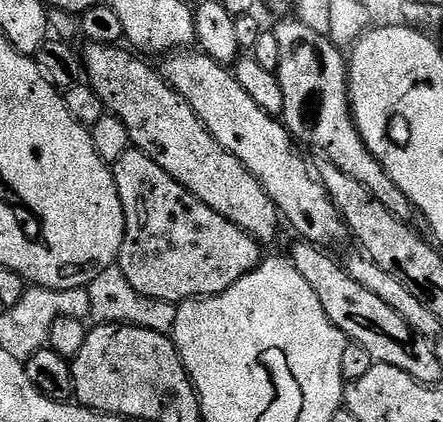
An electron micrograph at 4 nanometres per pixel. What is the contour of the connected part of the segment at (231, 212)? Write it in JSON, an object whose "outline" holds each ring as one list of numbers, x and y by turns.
{"outline":[[88,43,82,51,86,81,102,97,109,115,116,115,130,133,130,144,144,151,163,171,170,173,194,197,201,199,214,213,226,217,261,245,272,243,282,228,282,216,262,185,222,145,218,145,190,105,164,80,163,74,143,63,123,46,103,47]]}

